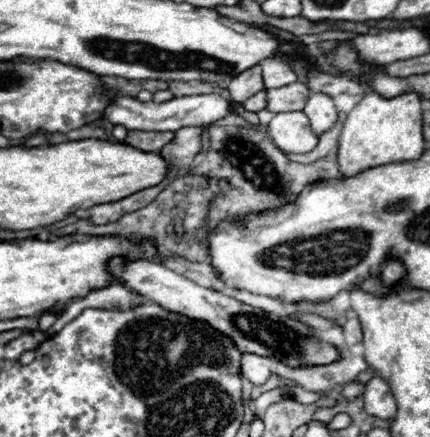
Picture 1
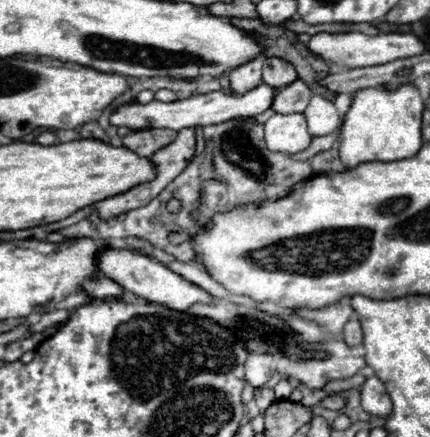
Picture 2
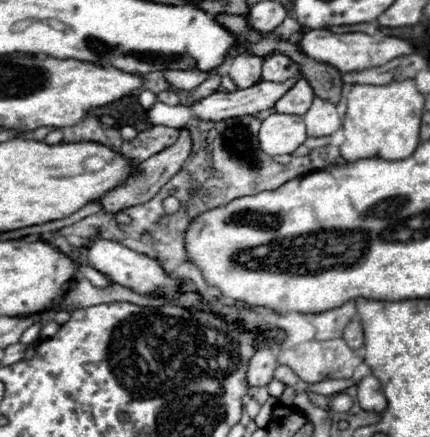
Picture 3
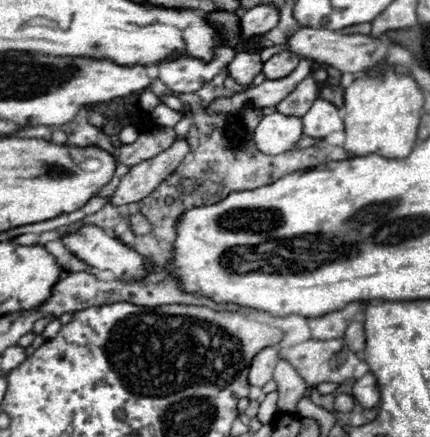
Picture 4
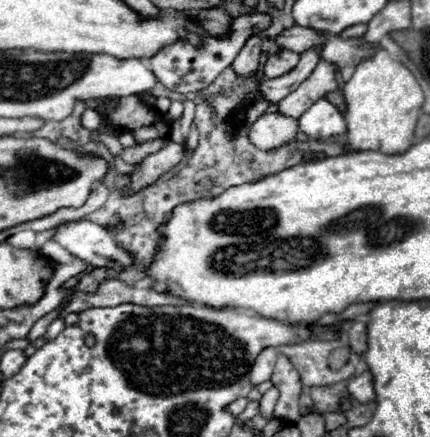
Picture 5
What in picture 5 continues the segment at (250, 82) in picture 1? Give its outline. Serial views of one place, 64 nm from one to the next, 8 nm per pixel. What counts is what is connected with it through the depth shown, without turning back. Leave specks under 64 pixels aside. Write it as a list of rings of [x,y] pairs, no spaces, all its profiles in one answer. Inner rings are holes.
[[[252,36],[244,48],[240,50],[240,54],[236,56],[236,60],[232,62],[232,70],[240,76],[240,78],[250,78],[258,72],[260,68],[260,36]]]

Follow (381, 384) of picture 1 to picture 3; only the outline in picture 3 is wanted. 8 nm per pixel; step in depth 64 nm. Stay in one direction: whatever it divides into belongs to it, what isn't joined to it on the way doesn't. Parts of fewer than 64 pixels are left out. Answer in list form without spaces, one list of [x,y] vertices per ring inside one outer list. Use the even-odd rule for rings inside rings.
[[[366,376],[358,382],[358,402],[360,402],[362,410],[366,410],[366,412],[382,414],[386,410],[388,400],[386,400],[376,376]]]

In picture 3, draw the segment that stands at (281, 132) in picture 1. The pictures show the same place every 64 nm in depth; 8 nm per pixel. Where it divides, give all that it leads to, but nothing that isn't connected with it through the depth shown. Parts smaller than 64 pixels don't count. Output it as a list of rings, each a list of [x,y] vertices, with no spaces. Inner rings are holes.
[[[270,114],[260,128],[260,148],[272,156],[292,154],[298,146],[306,142],[306,126],[302,116],[290,114]]]

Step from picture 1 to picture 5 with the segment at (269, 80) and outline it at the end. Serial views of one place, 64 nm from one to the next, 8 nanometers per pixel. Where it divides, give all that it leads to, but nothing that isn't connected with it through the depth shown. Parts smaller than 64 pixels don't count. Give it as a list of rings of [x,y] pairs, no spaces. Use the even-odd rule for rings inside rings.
[[[278,50],[276,54],[272,54],[268,58],[268,62],[264,64],[262,72],[266,78],[278,78],[278,76],[284,76],[286,72],[290,72],[296,64],[298,64],[300,56],[292,50]]]

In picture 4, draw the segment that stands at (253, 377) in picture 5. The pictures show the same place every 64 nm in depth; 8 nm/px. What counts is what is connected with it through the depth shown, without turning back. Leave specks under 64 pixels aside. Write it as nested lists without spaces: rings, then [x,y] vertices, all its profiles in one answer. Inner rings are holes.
[[[264,348],[264,350],[260,350],[256,356],[254,356],[254,360],[252,360],[252,364],[250,364],[250,376],[248,376],[248,380],[250,380],[250,384],[252,386],[264,386],[266,382],[270,382],[272,380],[272,372],[274,372],[274,366],[278,364],[278,352],[276,352],[276,348]]]

